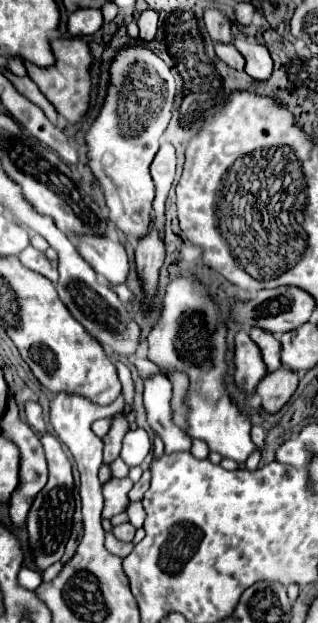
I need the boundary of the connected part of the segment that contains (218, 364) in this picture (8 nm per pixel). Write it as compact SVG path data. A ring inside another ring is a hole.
M188 277L170 281L166 287L160 325L156 325L148 335L148 359L156 365L164 363L162 371L184 371L192 379L192 387L188 389L190 437L204 439L210 451L244 463L258 447L250 439L250 421L230 401L222 383L226 373L226 327L218 325L216 305L208 301L206 291L196 291L196 287L200 287L200 283Z

